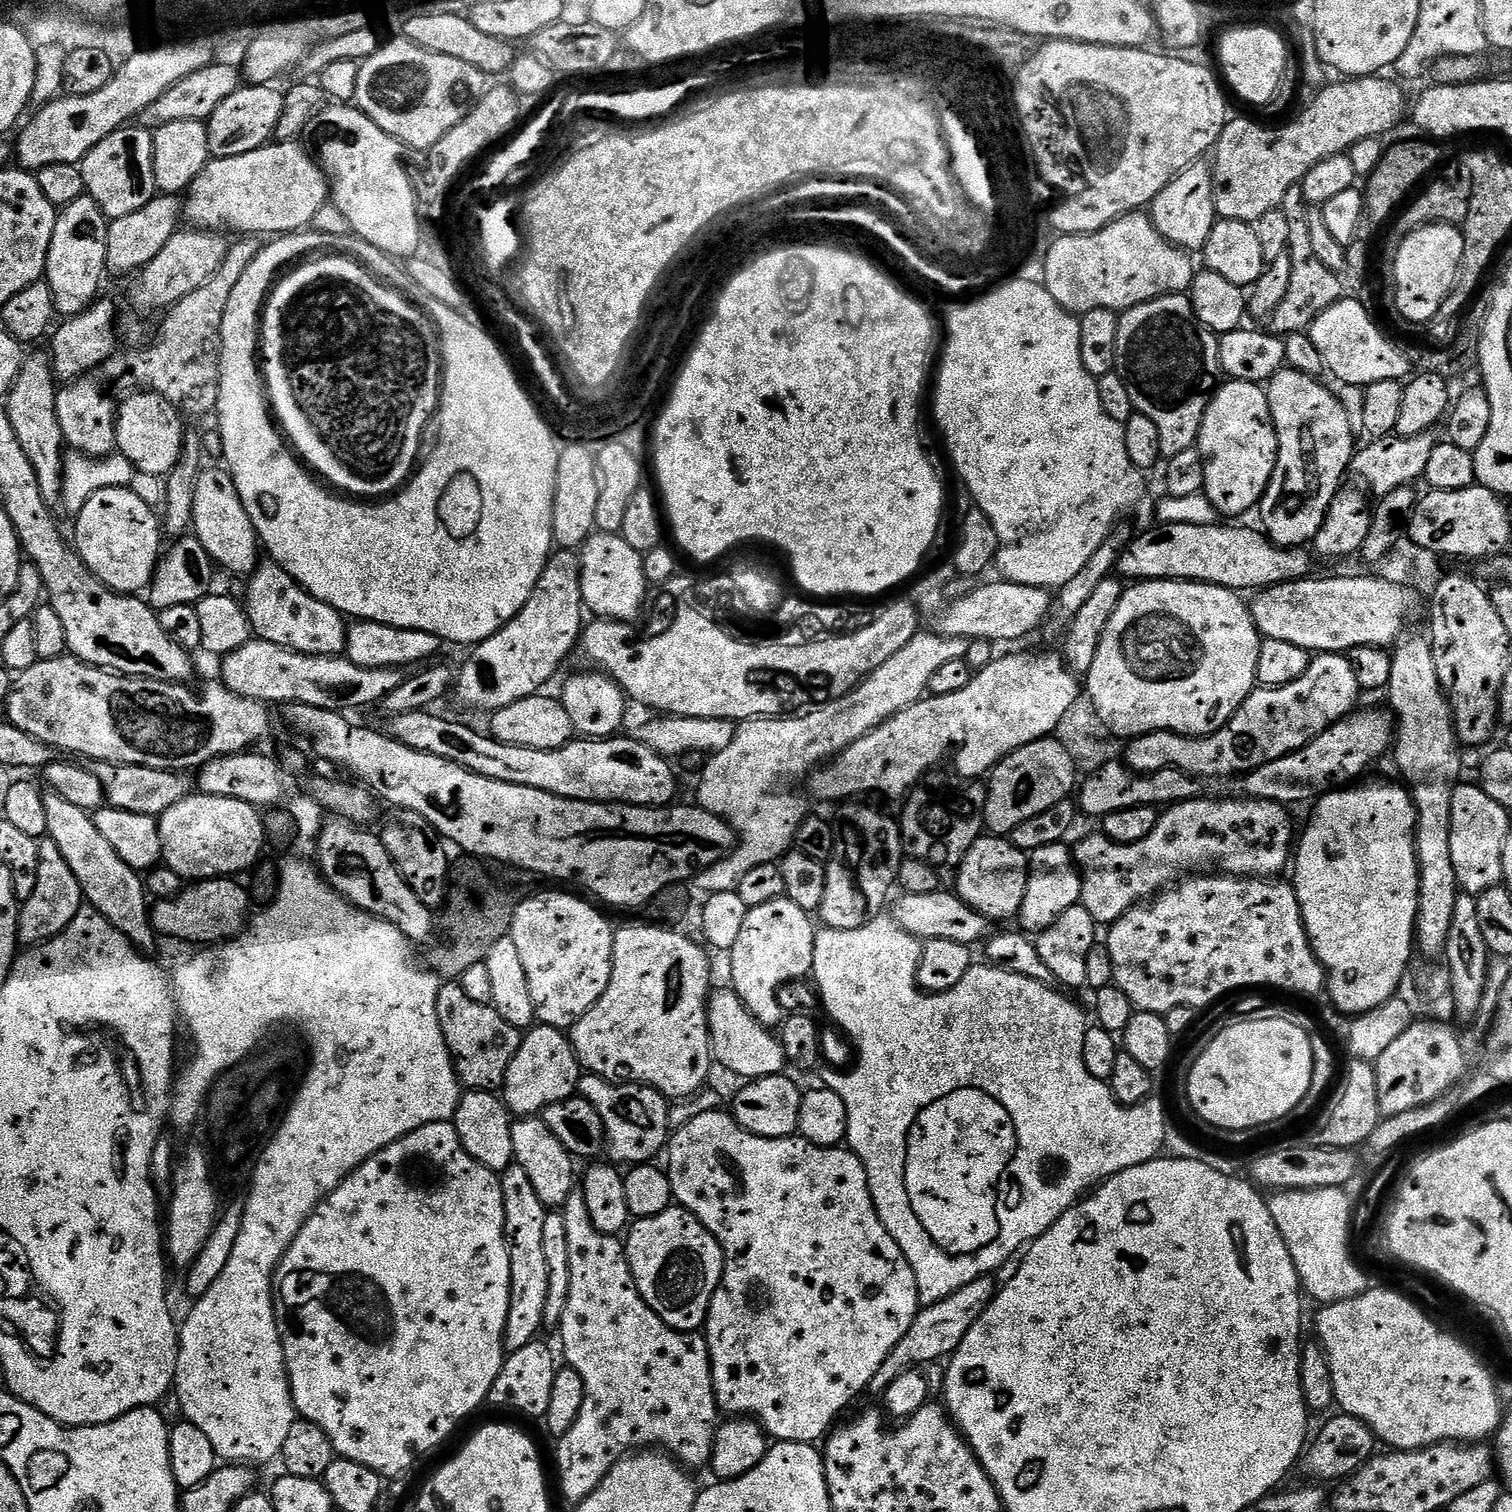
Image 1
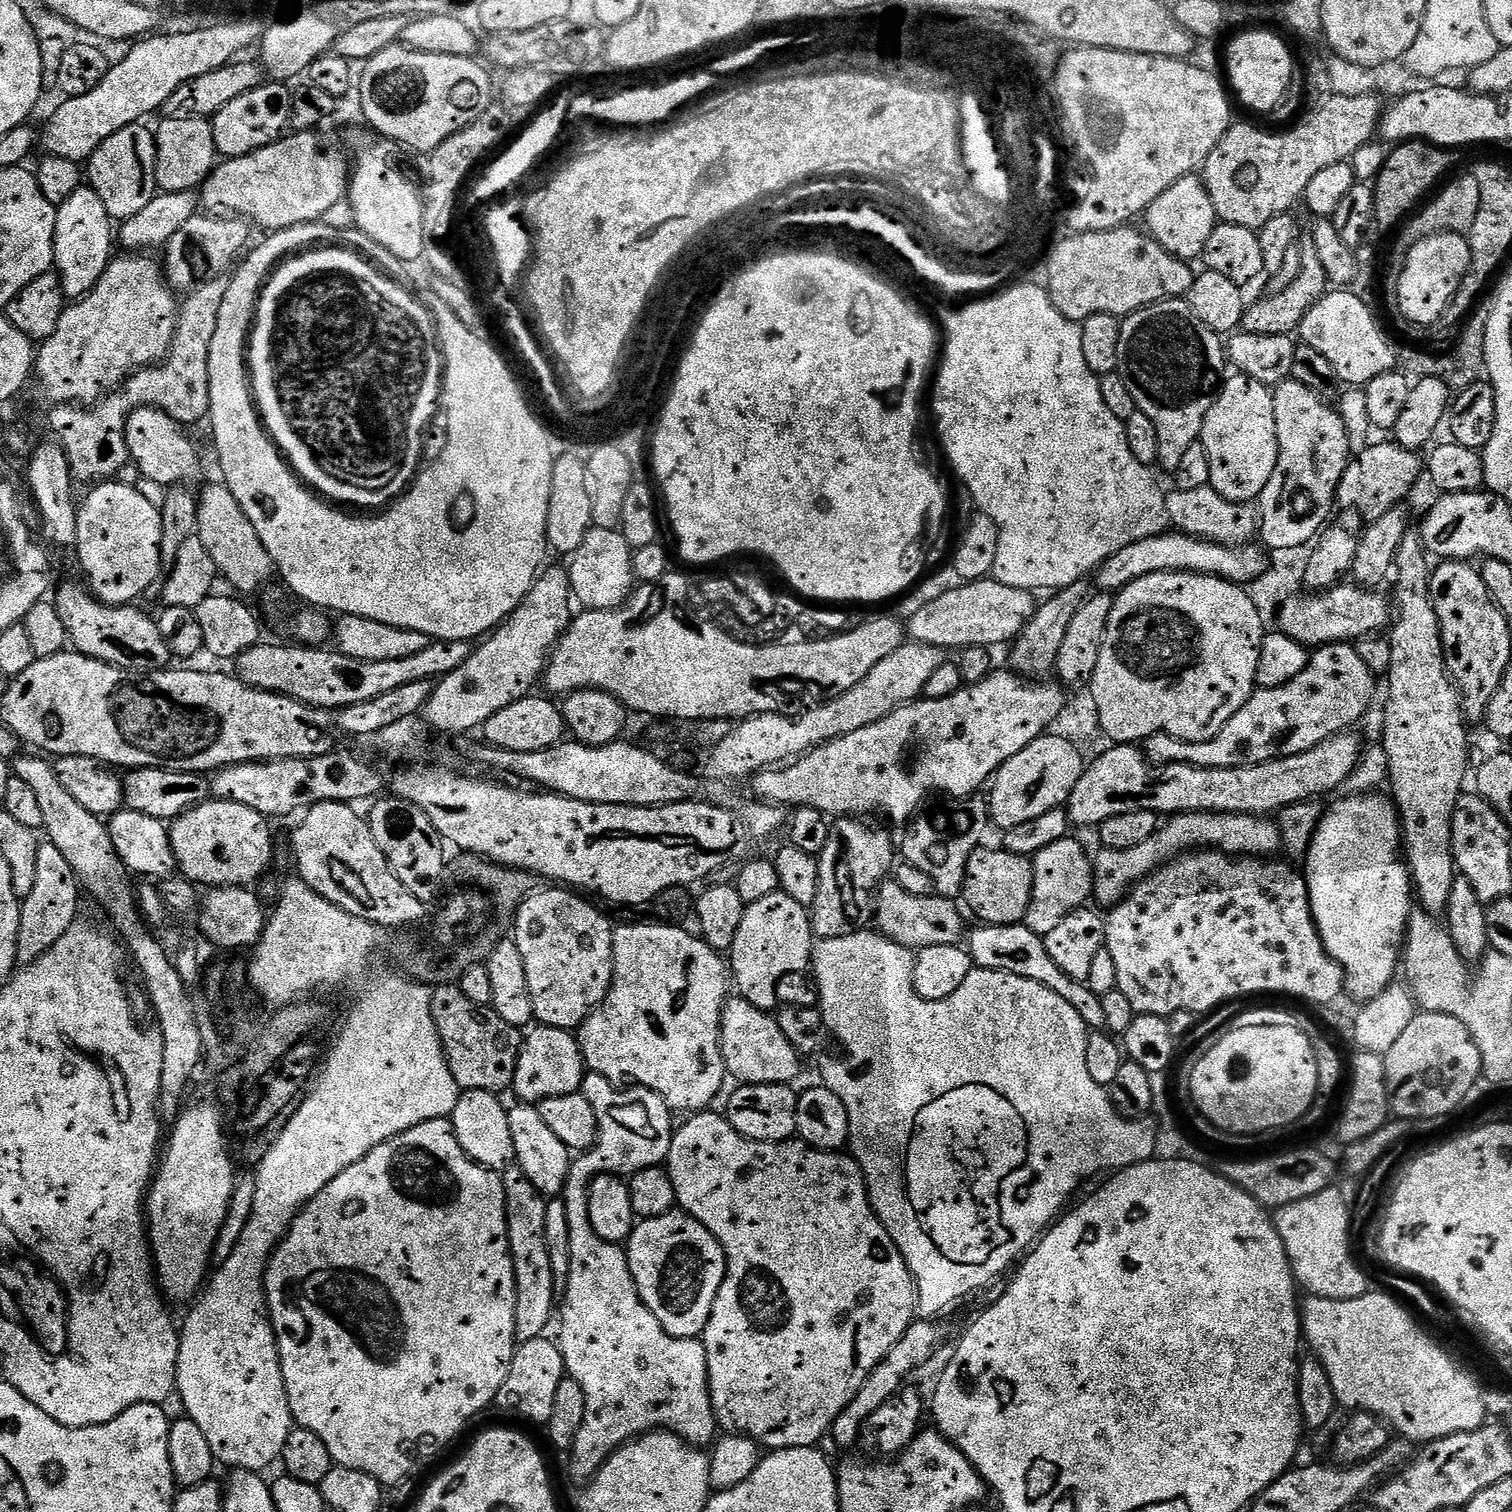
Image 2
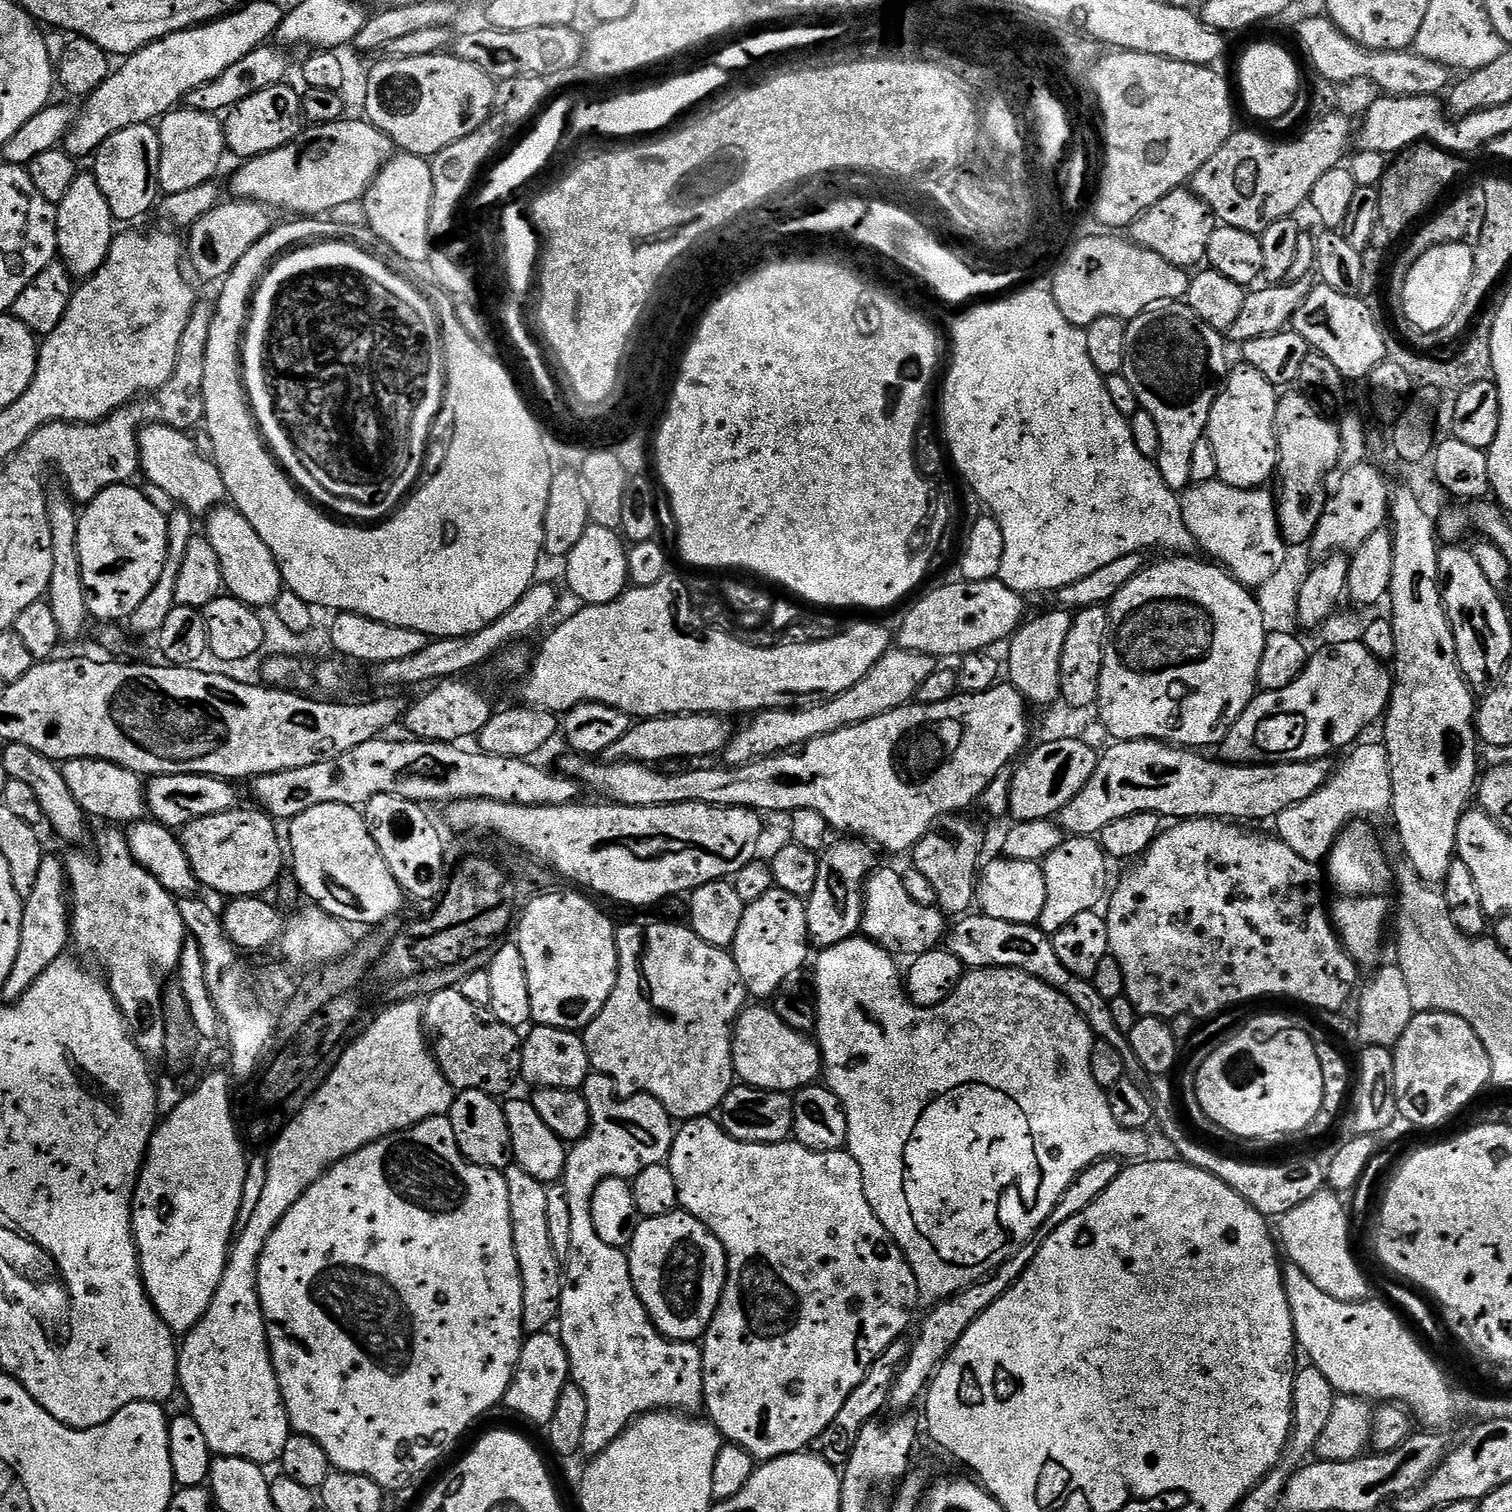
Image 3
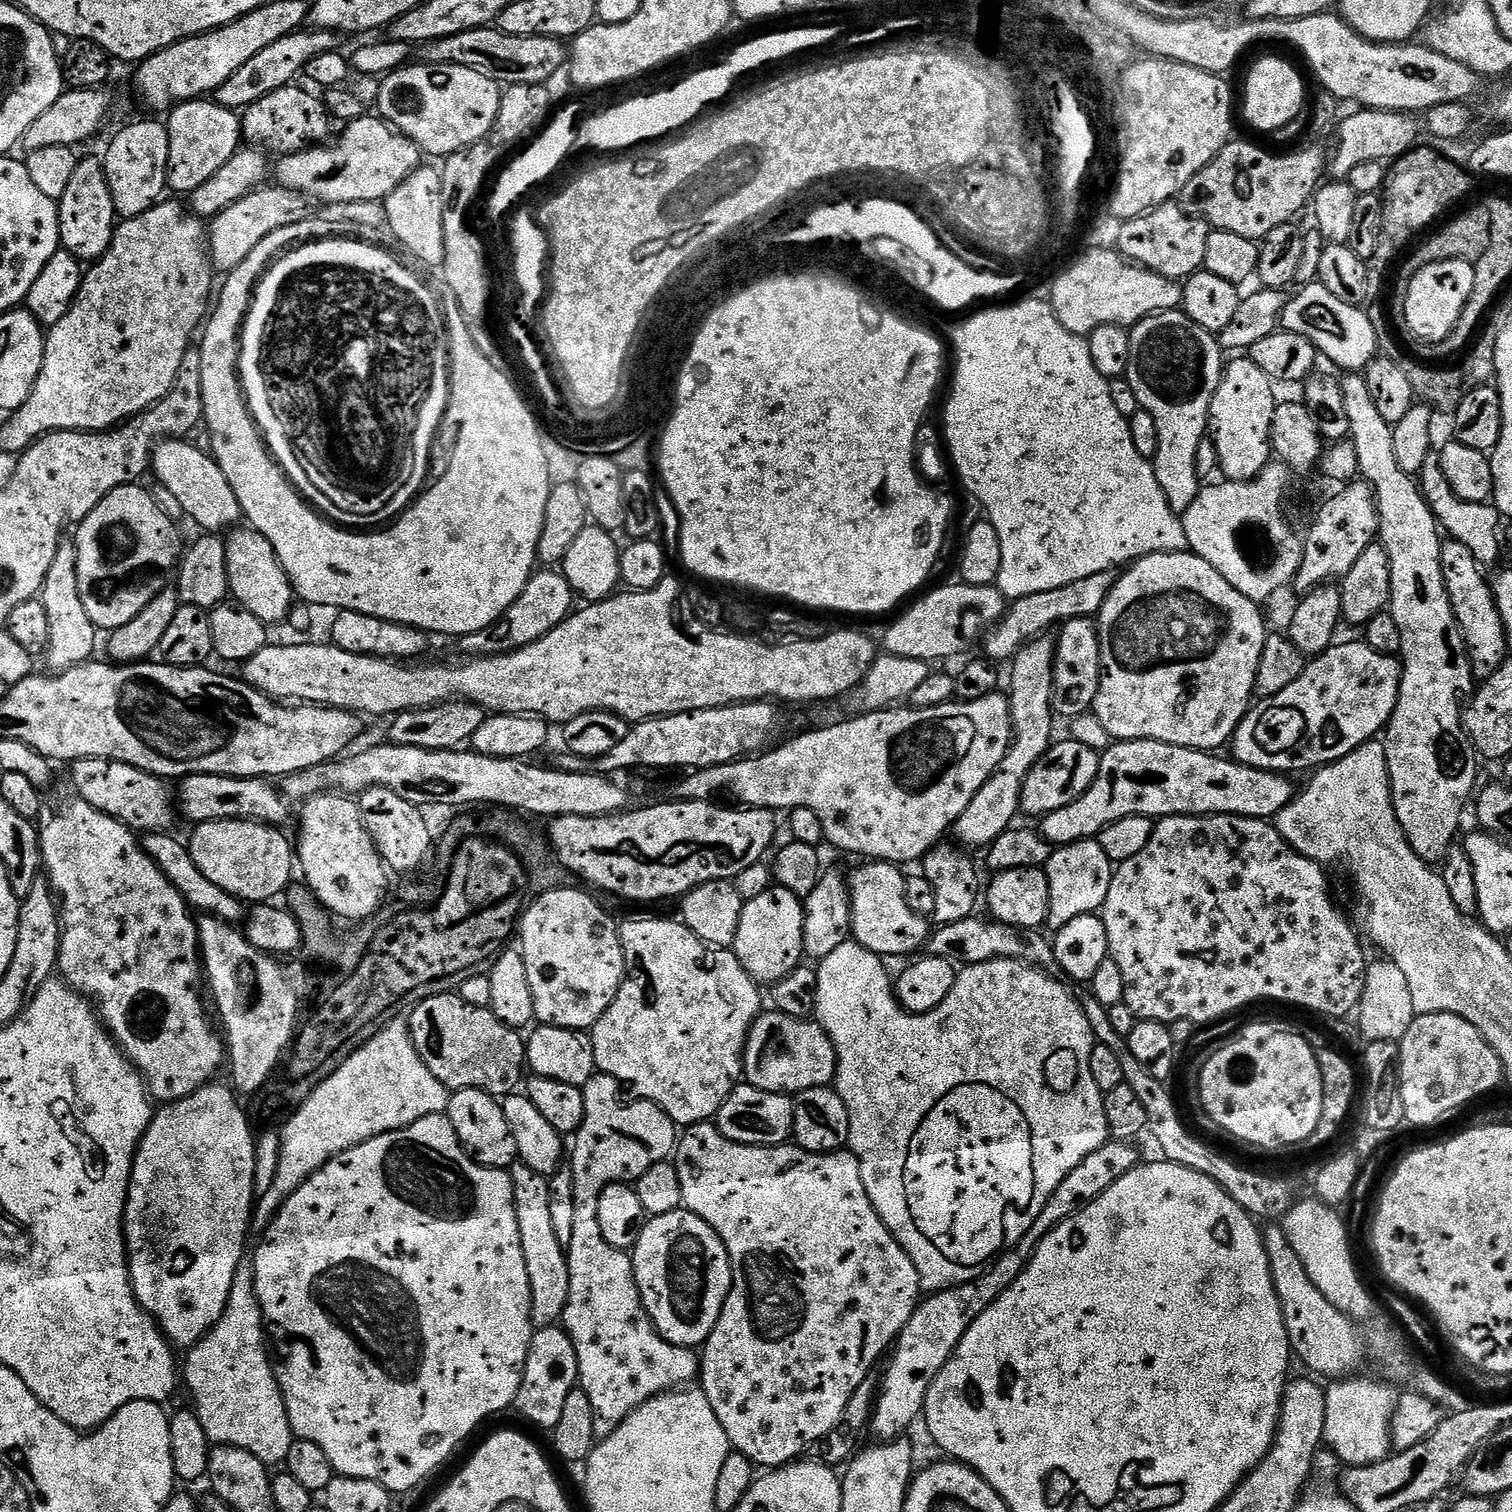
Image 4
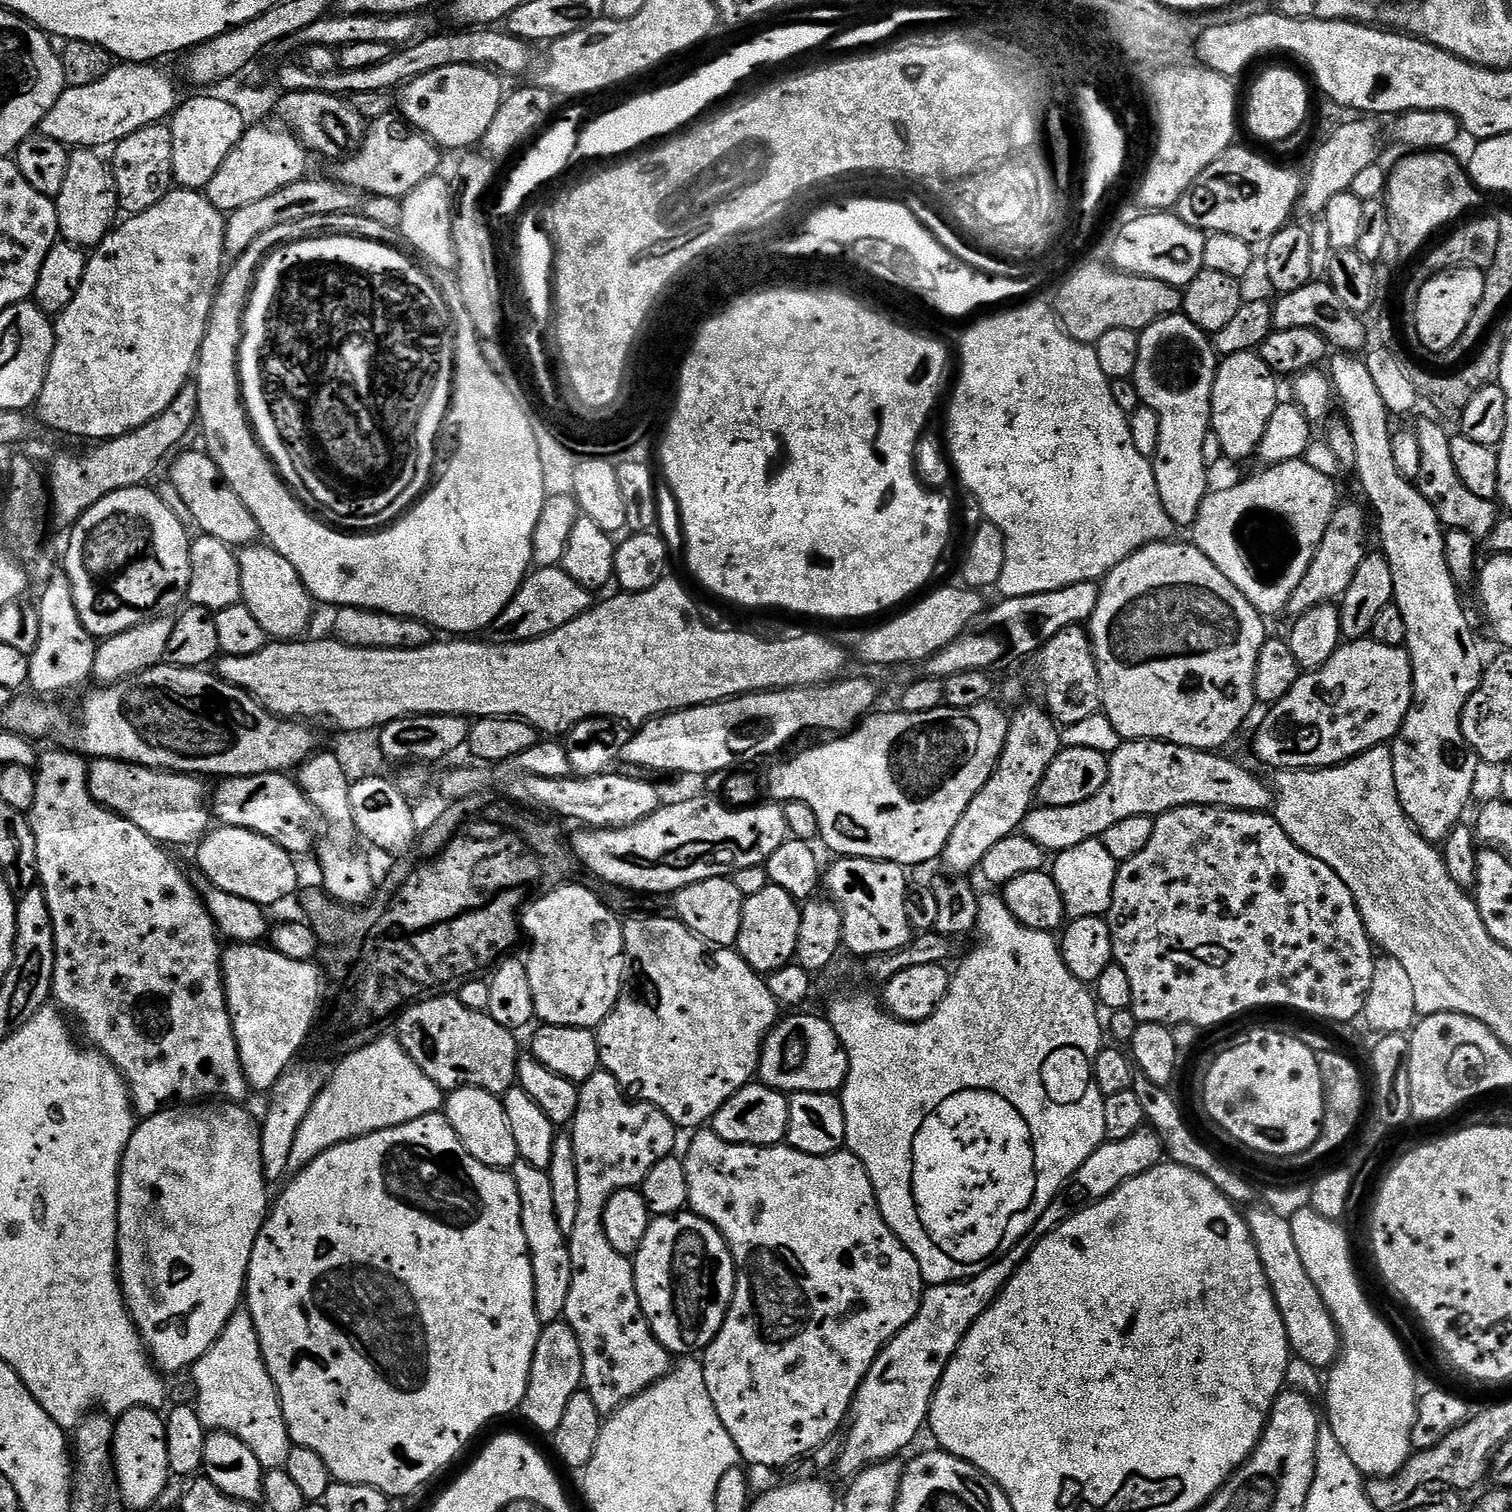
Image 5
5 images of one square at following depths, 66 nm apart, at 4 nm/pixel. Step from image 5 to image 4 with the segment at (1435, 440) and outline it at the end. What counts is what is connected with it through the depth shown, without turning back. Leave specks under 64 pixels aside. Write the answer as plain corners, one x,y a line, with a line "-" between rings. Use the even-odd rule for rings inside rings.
1433,454
1426,458
1424,468
1418,473
1420,491
1424,494
1424,501
1432,505
1432,512
1436,515
1436,523
1451,539
1462,542
1462,546
1470,549
1470,554
1482,566
1496,564
1500,560
1500,511
1491,503
1479,504
1466,502
1450,490
1450,482
1446,482
1446,474
1442,474
1439,455

